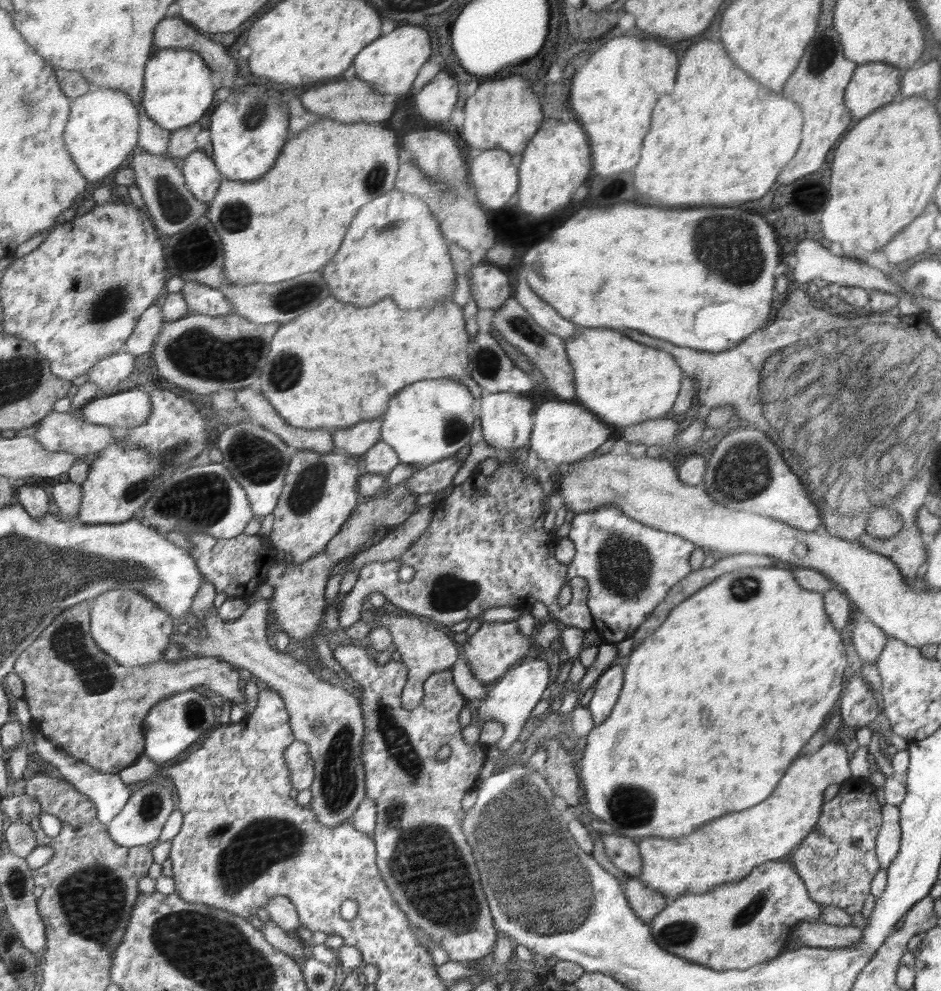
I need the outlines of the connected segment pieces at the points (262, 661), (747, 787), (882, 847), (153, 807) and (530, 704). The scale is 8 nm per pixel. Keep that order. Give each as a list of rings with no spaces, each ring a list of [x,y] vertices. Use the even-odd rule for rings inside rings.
[[[202,583],[201,592],[193,604],[194,618],[200,620],[208,630],[210,650],[200,656],[220,656],[235,667],[249,670],[260,685],[272,688],[284,698],[289,710],[290,723],[295,740],[309,745],[310,756],[315,761],[315,775],[311,790],[309,808],[316,812],[317,823],[326,826],[340,826],[345,823],[366,797],[366,776],[364,767],[364,736],[366,720],[361,708],[358,691],[349,691],[319,679],[308,665],[290,654],[276,650],[267,632],[268,602],[258,598],[250,603],[245,618],[225,622],[217,614],[219,602],[217,589],[211,583]]]
[[[771,566],[740,568],[722,574],[714,582],[686,598],[682,604],[678,604],[654,634],[637,642],[629,655],[627,667],[623,668],[624,682],[616,705],[610,716],[603,723],[594,725],[586,736],[584,755],[579,755],[582,788],[586,788],[586,810],[597,819],[610,823],[616,835],[635,841],[644,837],[677,839],[721,816],[756,807],[758,803],[768,799],[784,776],[786,768],[800,754],[802,746],[816,734],[832,706],[836,706],[843,688],[842,680],[847,676],[847,670],[844,674],[844,668],[848,664],[845,648],[847,636],[832,624],[830,617],[826,615],[822,599],[822,593],[805,590],[796,584],[790,568]]]
[[[886,803],[881,807],[882,824],[875,838],[879,866],[887,870],[898,855],[901,843],[901,818],[897,806]]]
[[[146,783],[142,789],[132,793],[124,808],[109,822],[108,831],[112,839],[122,847],[142,847],[160,836],[160,830],[174,810],[174,800],[168,788]]]
[[[538,657],[533,659],[525,659],[517,665],[516,668],[511,668],[510,672],[501,680],[496,682],[490,692],[487,694],[488,698],[484,702],[477,703],[473,709],[477,712],[476,719],[481,724],[484,721],[492,718],[498,722],[503,722],[504,730],[502,738],[492,744],[491,748],[510,751],[512,748],[518,747],[516,738],[520,736],[526,720],[530,717],[530,712],[534,710],[534,706],[540,702],[542,692],[548,686],[548,676],[550,676],[550,668],[548,662],[538,660]]]

